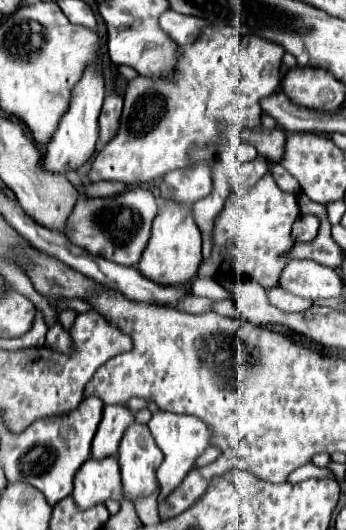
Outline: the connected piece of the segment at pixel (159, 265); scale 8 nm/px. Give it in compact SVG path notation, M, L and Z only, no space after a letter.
M172 200L160 202L160 212L154 218L150 242L138 262L138 270L144 278L160 282L160 286L182 286L188 284L202 262L202 236L192 218L192 210L186 204L176 204Z

